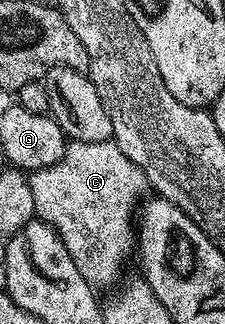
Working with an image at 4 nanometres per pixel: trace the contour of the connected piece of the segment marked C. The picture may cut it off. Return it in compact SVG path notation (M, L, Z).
M73 141L66 146L63 157L59 157L55 165L32 172L29 184L31 194L35 196L36 218L55 229L63 245L67 245L67 253L71 253L75 269L83 273L90 287L112 288L122 278L121 266L124 265L125 258L135 251L135 212L142 202L141 194L147 191L145 175L139 165L135 165L131 157L127 157L127 153L117 147L116 142Z

